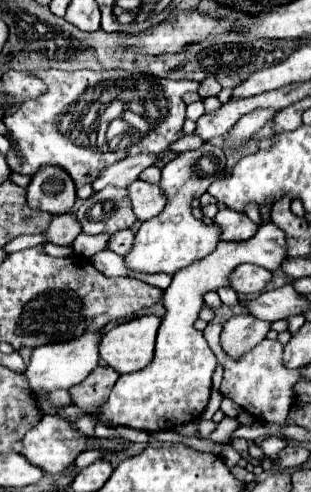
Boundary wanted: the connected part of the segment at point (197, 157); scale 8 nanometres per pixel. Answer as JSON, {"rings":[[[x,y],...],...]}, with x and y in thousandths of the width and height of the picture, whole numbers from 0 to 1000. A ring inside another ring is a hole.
{"rings":[[[650,293],[650,301],[592,309],[521,341],[514,386],[540,411],[508,439],[457,451],[450,467],[437,472],[418,512],[399,520],[399,537],[418,553],[566,557],[572,549],[605,545],[617,533],[650,528],[695,504],[695,492],[707,488],[701,459],[630,447],[617,439],[611,409],[640,404],[666,390],[675,374],[701,362],[701,346],[720,350],[720,337],[727,337],[720,305],[688,293]]]}

